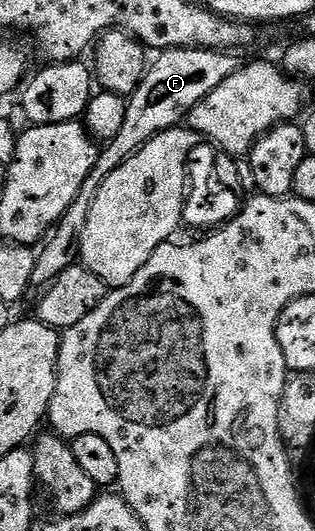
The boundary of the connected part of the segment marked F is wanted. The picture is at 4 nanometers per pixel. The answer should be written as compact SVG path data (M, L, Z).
M167 48L155 56L158 57L155 60L153 58L145 70L145 76L139 81L135 91L128 96L124 126L117 131L114 138L101 145L96 166L92 166L92 174L84 178L80 194L72 202L72 206L68 206L66 213L49 233L48 239L41 245L43 248L42 252L40 248L37 253L36 270L32 270L32 285L35 289L45 288L60 274L64 274L64 270L79 263L84 226L88 226L88 210L92 210L92 202L104 178L108 178L112 170L116 170L124 161L132 158L136 150L140 150L152 138L156 138L156 134L179 127L201 100L208 98L208 94L212 94L212 90L216 90L216 86L220 86L224 78L231 76L240 67L237 55L203 48Z

